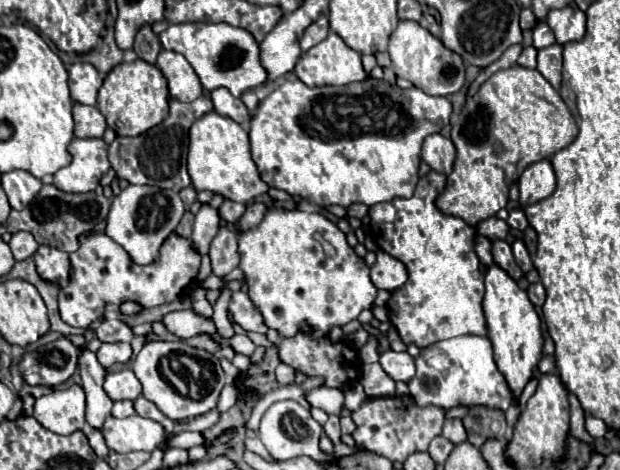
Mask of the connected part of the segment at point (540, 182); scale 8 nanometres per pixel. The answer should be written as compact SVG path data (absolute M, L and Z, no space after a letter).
M540 160L536 164L530 164L522 172L518 188L520 188L520 204L524 208L548 198L556 190L556 178L550 160Z

